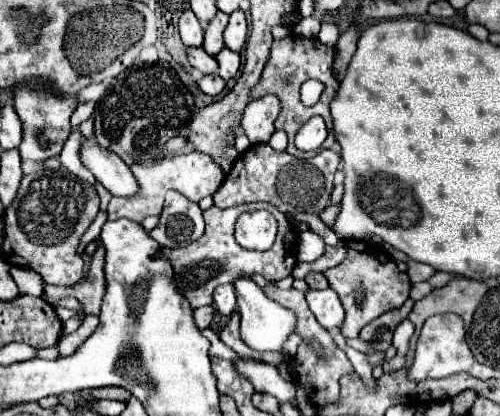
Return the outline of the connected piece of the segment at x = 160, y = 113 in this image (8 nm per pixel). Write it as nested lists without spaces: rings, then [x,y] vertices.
[[[158,61],[152,65],[140,65],[140,67],[128,69],[122,79],[116,79],[114,85],[108,89],[108,93],[104,95],[104,99],[98,101],[94,109],[94,135],[102,149],[116,153],[126,165],[132,165],[132,163],[150,165],[164,157],[162,149],[166,141],[176,137],[190,123],[192,111],[194,111],[194,101],[192,101],[190,91],[184,87],[176,71],[166,61]]]

